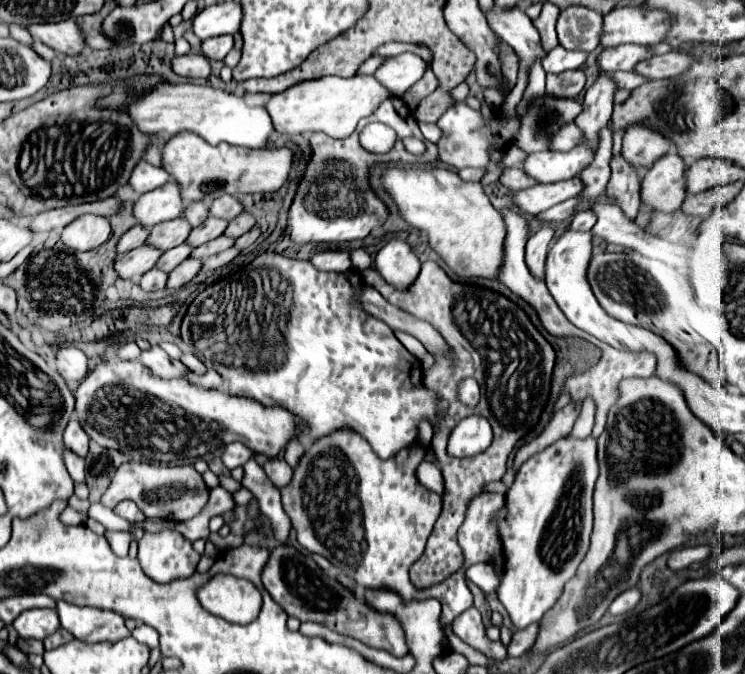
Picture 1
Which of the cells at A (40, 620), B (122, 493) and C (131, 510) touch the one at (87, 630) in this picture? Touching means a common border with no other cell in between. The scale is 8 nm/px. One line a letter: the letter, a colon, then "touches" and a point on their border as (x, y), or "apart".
A: touches (58, 617)
B: apart
C: apart

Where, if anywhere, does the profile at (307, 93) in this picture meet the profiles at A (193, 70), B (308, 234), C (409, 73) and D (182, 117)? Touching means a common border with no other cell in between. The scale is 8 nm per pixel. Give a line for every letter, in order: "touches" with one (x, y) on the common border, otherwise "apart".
A: apart
B: touches (356, 126)
C: touches (383, 84)
D: touches (269, 116)

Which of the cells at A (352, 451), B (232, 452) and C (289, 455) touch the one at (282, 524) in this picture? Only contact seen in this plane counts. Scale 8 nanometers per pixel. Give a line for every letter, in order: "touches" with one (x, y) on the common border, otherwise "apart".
A: touches (285, 510)
B: touches (247, 460)
C: apart

